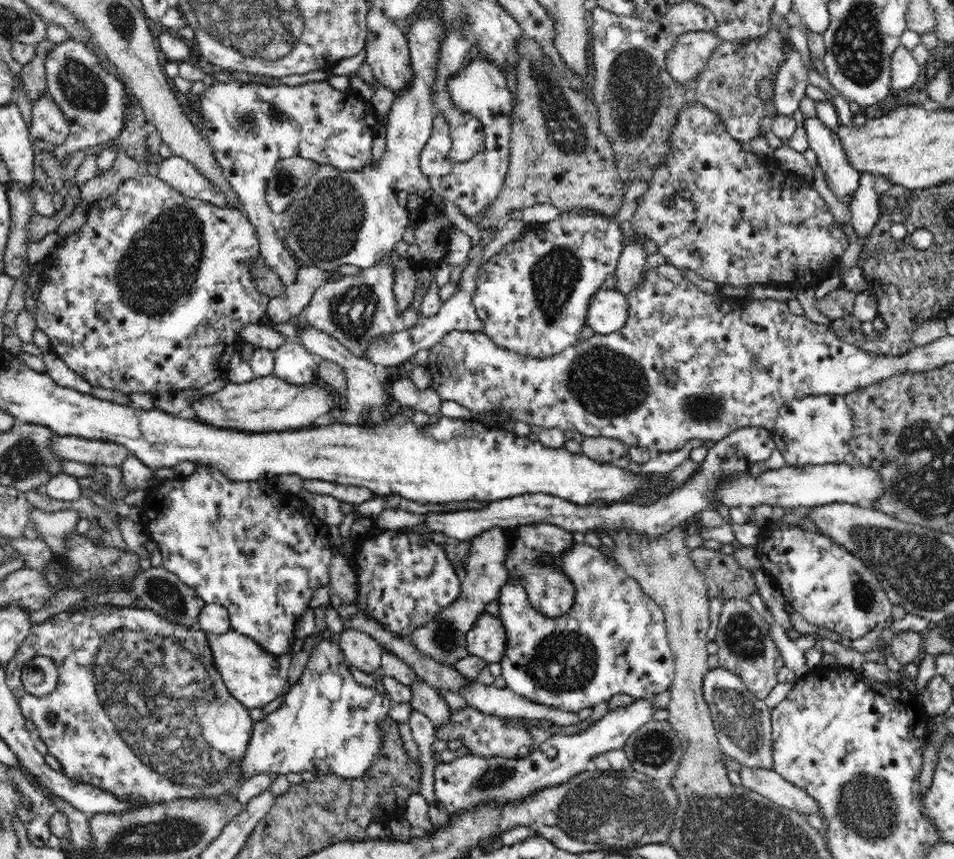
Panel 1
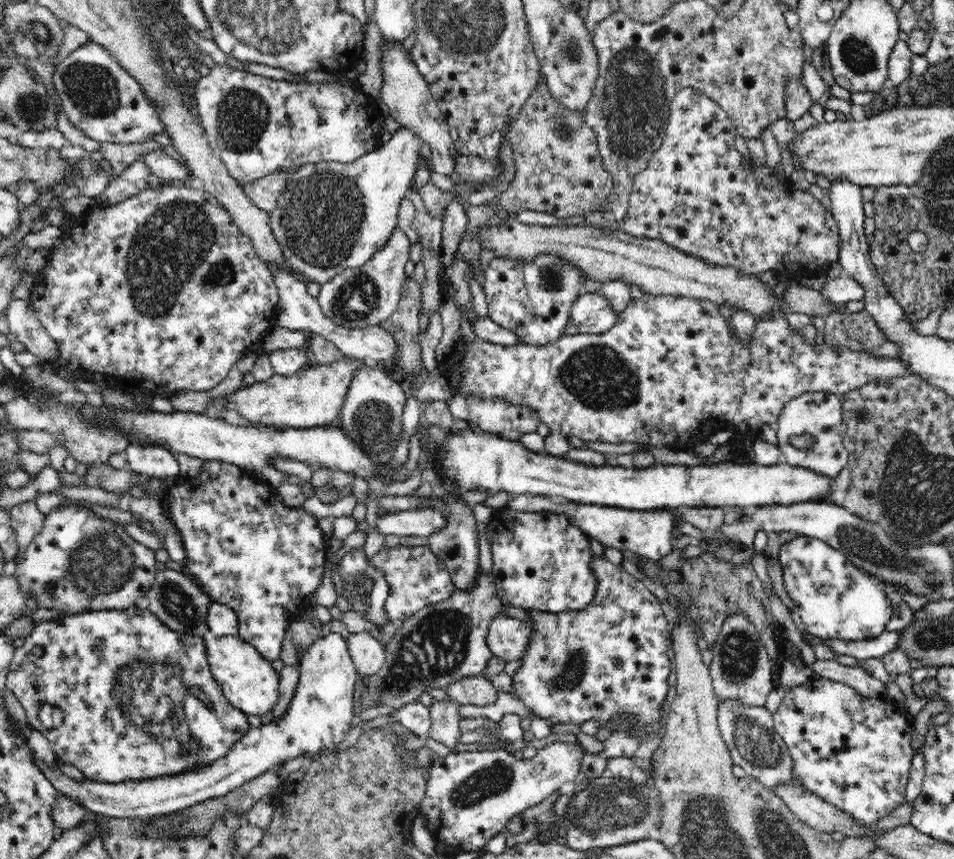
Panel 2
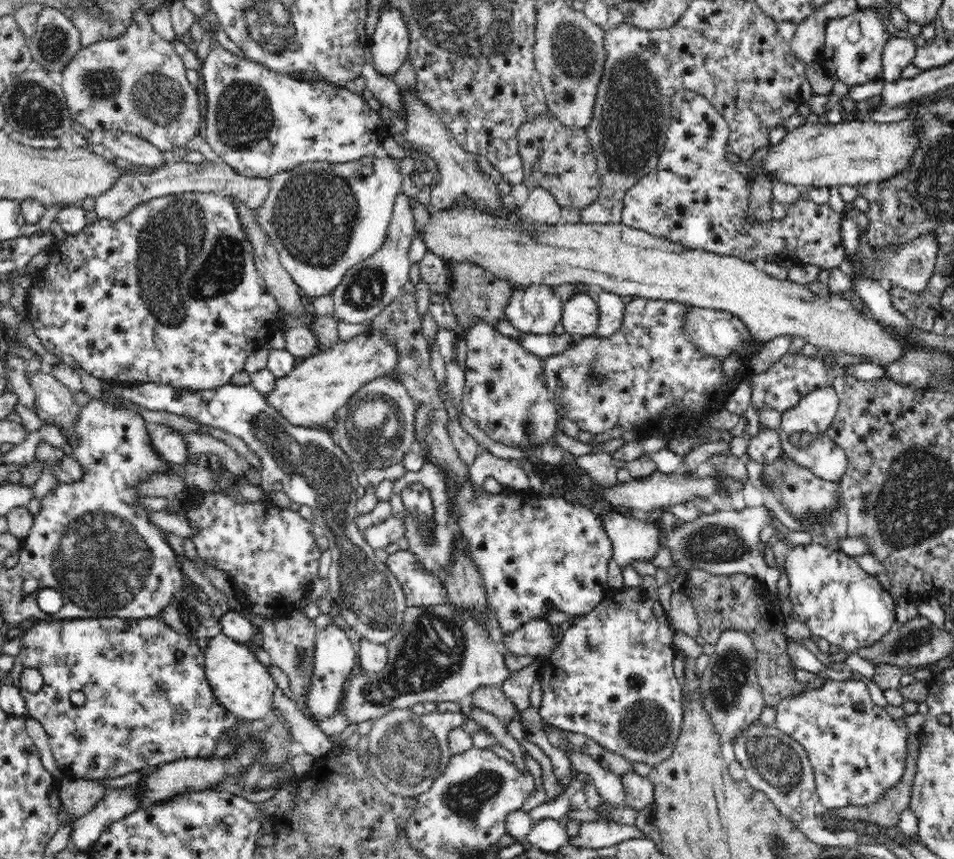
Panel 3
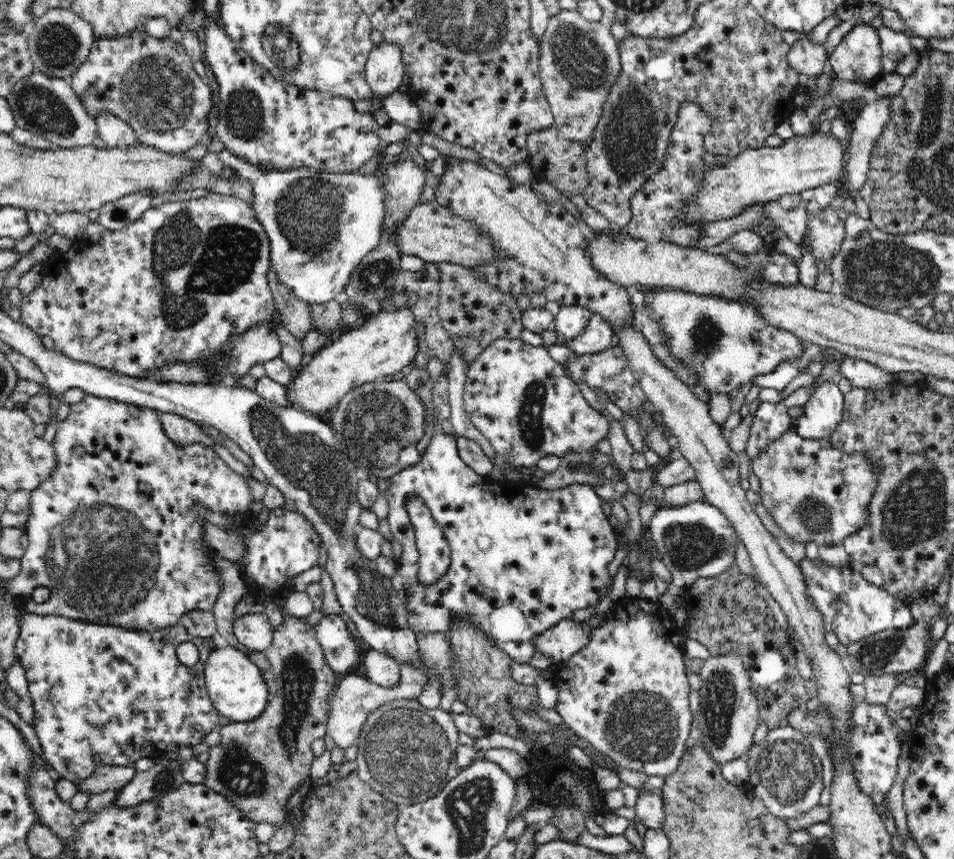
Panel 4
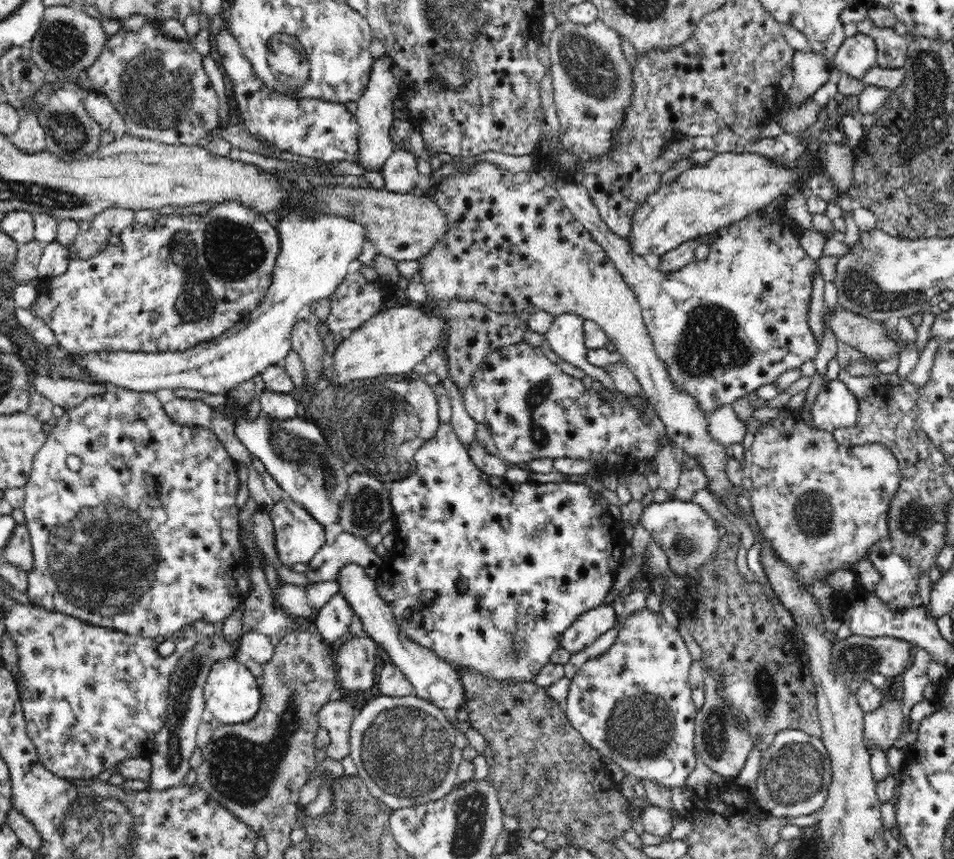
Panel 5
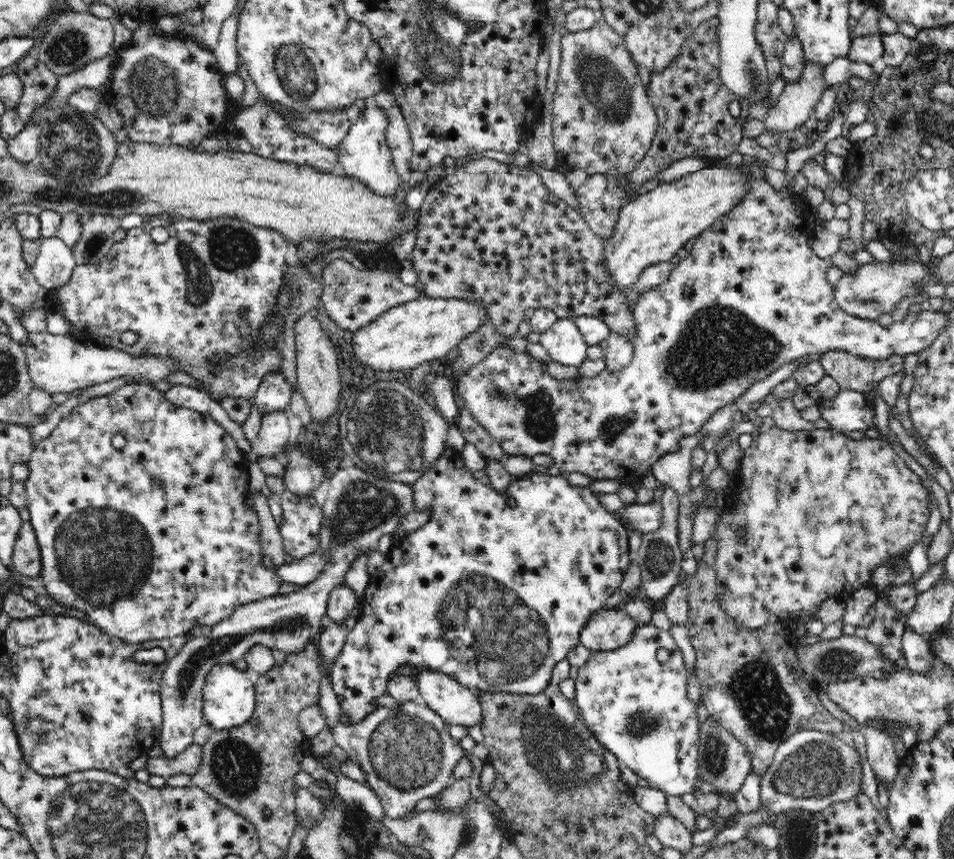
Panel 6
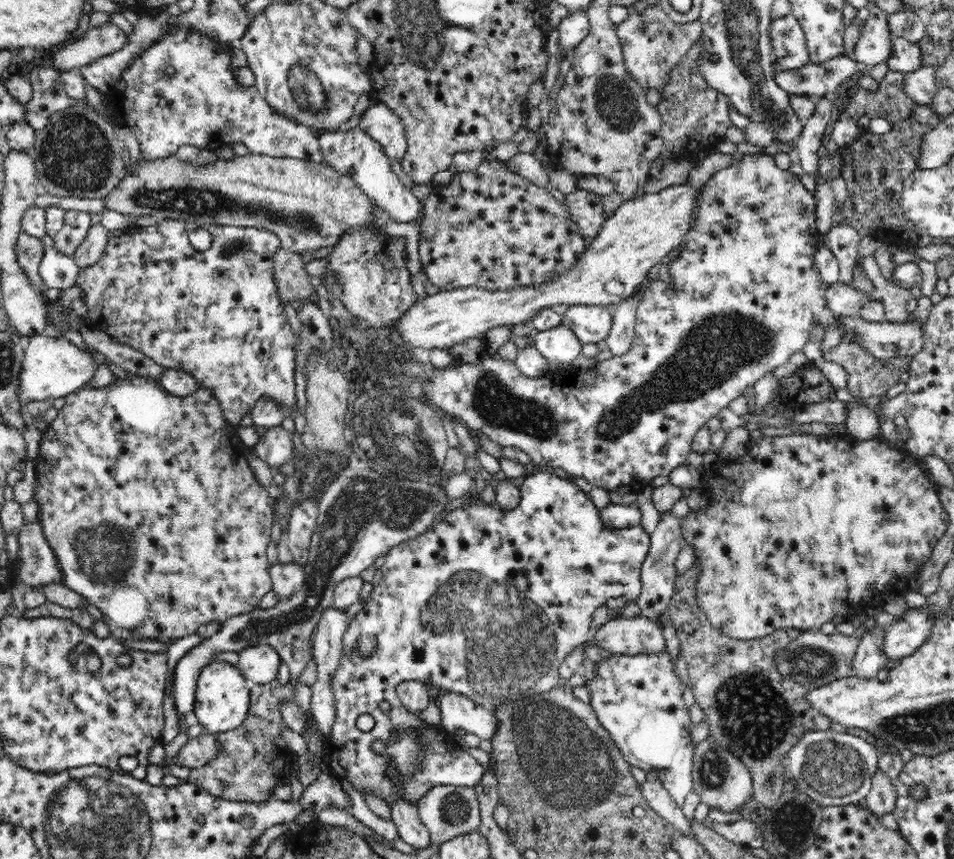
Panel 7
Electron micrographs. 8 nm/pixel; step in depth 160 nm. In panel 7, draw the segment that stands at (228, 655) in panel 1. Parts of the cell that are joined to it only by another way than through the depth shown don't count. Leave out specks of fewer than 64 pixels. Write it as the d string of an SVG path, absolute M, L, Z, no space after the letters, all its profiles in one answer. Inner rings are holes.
M220 660L204 666L196 682L195 706L193 707L204 732L216 736L240 727L249 714L250 687L251 684L237 666Z

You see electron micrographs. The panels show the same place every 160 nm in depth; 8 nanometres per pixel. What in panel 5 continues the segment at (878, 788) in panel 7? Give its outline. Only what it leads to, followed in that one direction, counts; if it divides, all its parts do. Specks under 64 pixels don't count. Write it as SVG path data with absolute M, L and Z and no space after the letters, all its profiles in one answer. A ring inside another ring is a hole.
M888 700L874 712L865 713L864 740L868 750L878 747L886 753L901 738L904 722L902 707L903 700Z

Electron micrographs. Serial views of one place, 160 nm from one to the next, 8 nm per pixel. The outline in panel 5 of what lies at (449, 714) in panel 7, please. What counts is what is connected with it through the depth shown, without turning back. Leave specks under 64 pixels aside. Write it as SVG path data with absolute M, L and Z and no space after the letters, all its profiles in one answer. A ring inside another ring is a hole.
M346 563L337 574L339 582L339 593L344 596L345 601L352 607L355 614L358 614L363 624L363 632L370 634L378 646L383 646L384 652L397 666L405 677L412 683L417 698L430 702L440 709L458 710L466 708L464 699L463 682L460 680L458 670L448 664L448 661L436 656L432 650L416 644L400 631L396 617L392 616L392 609L388 608L384 599L378 593L378 586L375 579L366 576L364 567L354 563Z

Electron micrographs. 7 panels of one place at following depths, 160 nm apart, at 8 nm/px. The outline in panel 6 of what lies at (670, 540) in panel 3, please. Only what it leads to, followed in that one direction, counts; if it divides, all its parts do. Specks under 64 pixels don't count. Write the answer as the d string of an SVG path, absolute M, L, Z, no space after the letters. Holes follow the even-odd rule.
M657 494L657 499L649 503L632 503L626 505L620 511L616 512L616 519L627 518L629 524L641 533L650 533L660 528L660 518L662 518L662 503Z

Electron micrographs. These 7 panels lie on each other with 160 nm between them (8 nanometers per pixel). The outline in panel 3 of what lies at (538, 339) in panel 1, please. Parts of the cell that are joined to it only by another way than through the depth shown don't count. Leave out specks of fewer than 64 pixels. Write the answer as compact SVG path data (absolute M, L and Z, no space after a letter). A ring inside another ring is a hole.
M512 285L512 295L504 307L505 320L508 320L516 330L535 335L553 334L556 324L562 322L563 301L547 285L520 286Z

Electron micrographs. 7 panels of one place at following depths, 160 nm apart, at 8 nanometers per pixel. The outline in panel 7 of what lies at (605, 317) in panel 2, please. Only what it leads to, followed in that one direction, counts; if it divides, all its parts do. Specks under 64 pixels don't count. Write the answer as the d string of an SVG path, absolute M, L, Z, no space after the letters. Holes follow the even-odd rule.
M562 324L544 332L538 331L534 340L533 347L552 370L572 367L583 346L576 333Z

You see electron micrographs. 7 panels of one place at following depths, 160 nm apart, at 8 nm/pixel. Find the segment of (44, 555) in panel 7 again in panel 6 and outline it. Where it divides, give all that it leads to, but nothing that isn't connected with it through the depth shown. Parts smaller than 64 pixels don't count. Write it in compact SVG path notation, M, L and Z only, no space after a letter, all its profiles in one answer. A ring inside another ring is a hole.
M30 520L23 522L13 548L12 562L12 568L24 576L34 578L42 573L41 550Z

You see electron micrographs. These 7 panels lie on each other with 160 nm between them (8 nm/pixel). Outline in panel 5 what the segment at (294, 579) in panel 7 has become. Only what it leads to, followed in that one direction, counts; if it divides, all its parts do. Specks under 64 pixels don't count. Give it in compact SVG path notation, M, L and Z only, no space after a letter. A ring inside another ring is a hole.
M341 532L333 545L322 546L316 556L308 562L308 571L304 574L312 583L330 581L337 578L339 570L346 563L364 567L366 576L378 579L384 560L366 543L365 538L358 538L347 532Z

